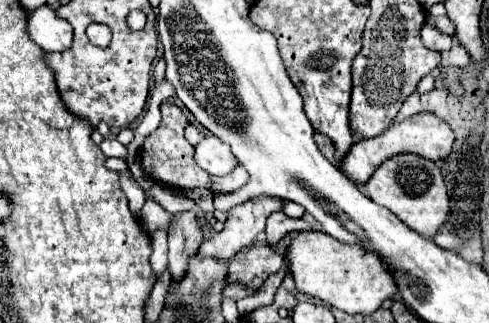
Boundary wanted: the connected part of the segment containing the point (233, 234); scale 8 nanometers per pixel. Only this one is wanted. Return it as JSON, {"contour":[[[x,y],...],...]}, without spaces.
{"contour":[[[254,196],[250,200],[246,200],[244,204],[238,204],[238,206],[232,206],[228,212],[226,212],[226,222],[224,222],[224,230],[222,232],[214,232],[210,234],[208,238],[202,240],[200,244],[200,250],[198,254],[200,256],[214,256],[214,258],[220,258],[220,260],[232,260],[236,256],[236,252],[244,246],[250,246],[256,242],[256,236],[264,230],[266,226],[266,218],[274,212],[280,212],[284,206],[284,200],[282,198],[276,198],[276,196]]]}

